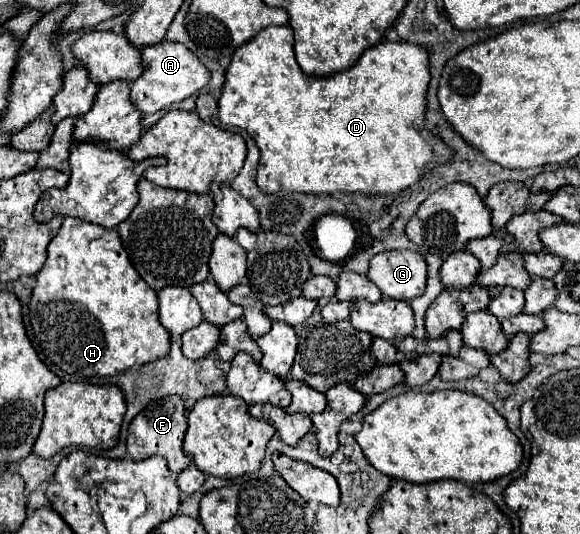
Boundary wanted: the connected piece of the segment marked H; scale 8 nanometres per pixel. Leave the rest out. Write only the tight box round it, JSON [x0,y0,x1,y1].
[29,217,169,377]

